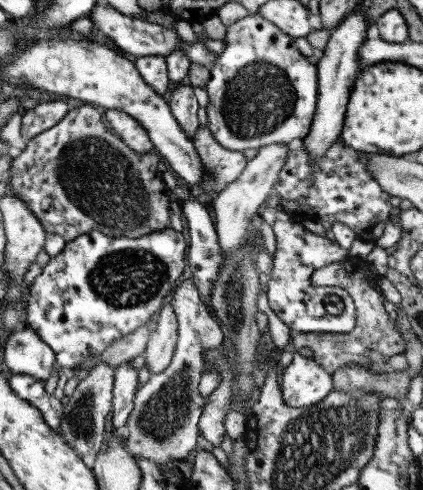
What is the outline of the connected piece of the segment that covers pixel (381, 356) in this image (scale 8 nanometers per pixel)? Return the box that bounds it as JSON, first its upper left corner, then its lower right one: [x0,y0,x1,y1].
[289,257,404,375]

